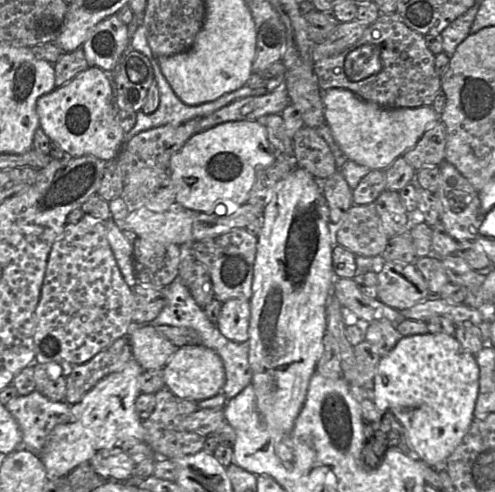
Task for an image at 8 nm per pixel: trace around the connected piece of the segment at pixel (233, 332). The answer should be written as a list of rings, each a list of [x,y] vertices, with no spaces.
[[[231,299],[222,303],[216,325],[227,339],[245,343],[249,340],[250,316],[250,300]]]

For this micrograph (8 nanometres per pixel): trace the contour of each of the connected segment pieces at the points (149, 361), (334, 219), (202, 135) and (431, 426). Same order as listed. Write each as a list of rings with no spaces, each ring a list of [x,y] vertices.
[[[132,322],[128,331],[132,355],[144,371],[164,368],[179,349],[158,333],[154,325]]]
[[[341,170],[335,172],[324,182],[324,196],[330,209],[330,221],[337,226],[349,208],[354,205],[353,191]]]
[[[229,121],[198,132],[170,159],[176,204],[206,214],[232,214],[247,203],[257,172],[271,166],[275,159],[266,127],[259,121]]]
[[[446,333],[405,336],[388,354],[380,358],[373,379],[372,400],[379,411],[391,412],[405,429],[413,455],[439,471],[474,420],[479,374],[475,355],[465,350],[454,336]]]

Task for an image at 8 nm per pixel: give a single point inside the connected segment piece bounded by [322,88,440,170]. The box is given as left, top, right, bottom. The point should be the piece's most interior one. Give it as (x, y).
(368, 134)

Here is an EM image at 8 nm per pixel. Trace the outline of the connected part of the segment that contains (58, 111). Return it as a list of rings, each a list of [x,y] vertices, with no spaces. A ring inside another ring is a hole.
[[[89,66],[68,83],[42,95],[36,107],[39,128],[69,156],[92,155],[107,163],[117,159],[124,132],[118,121],[110,76],[101,68]]]

